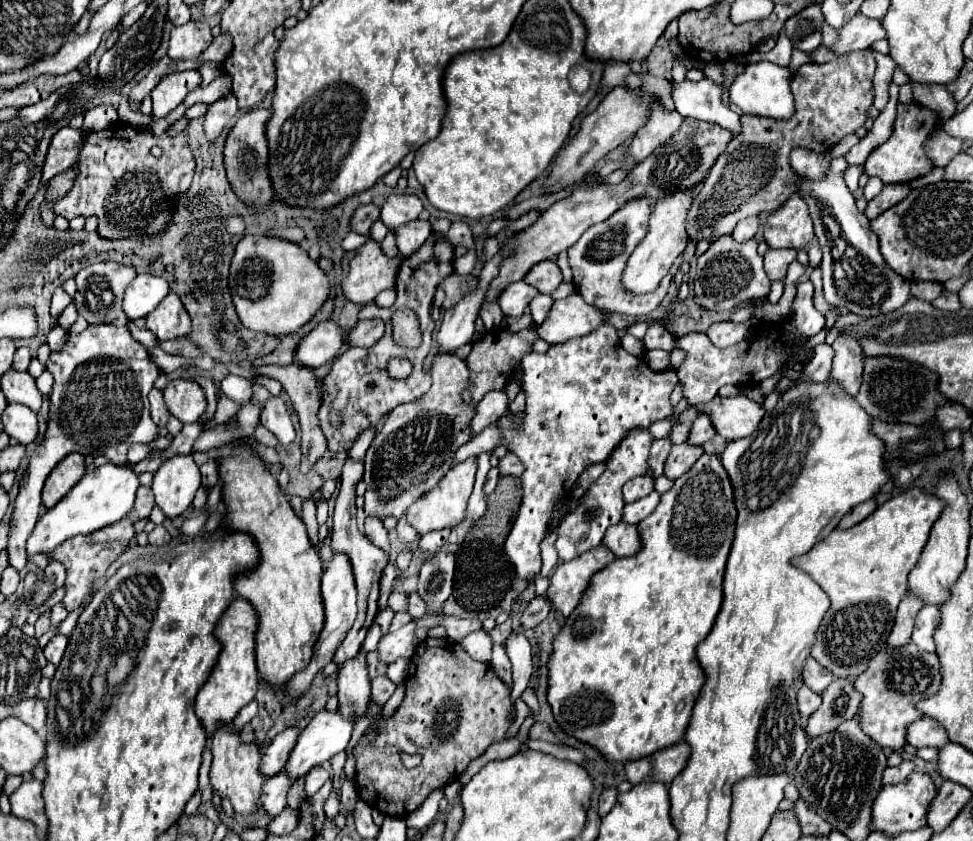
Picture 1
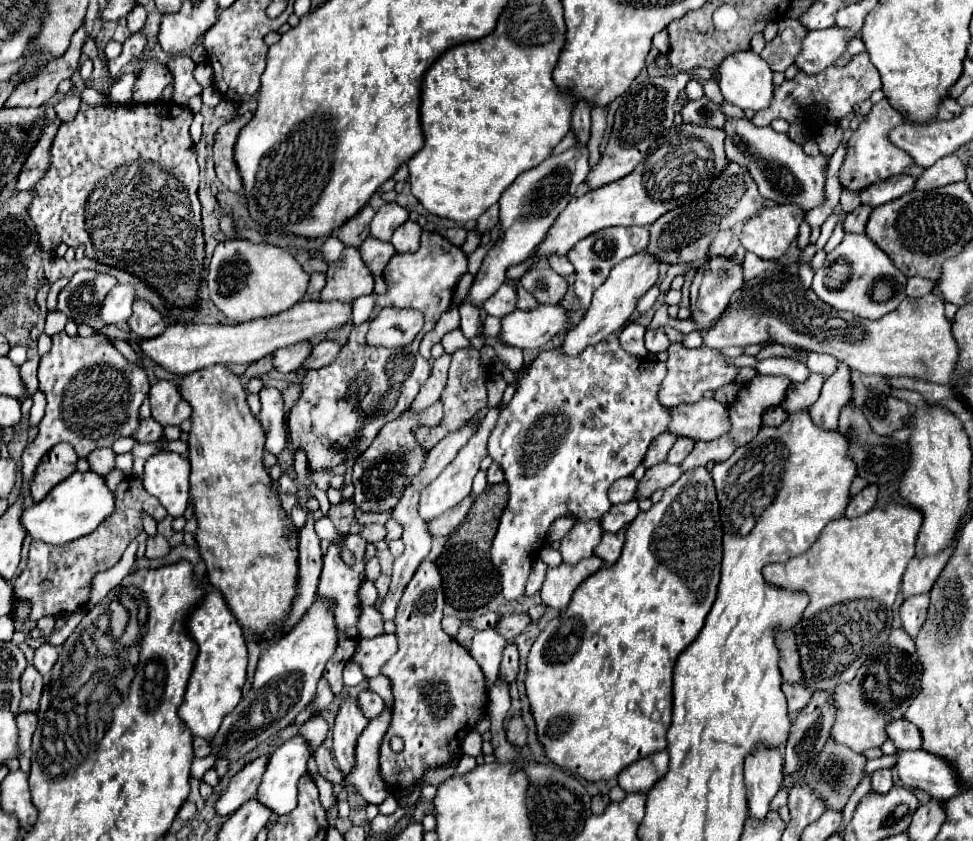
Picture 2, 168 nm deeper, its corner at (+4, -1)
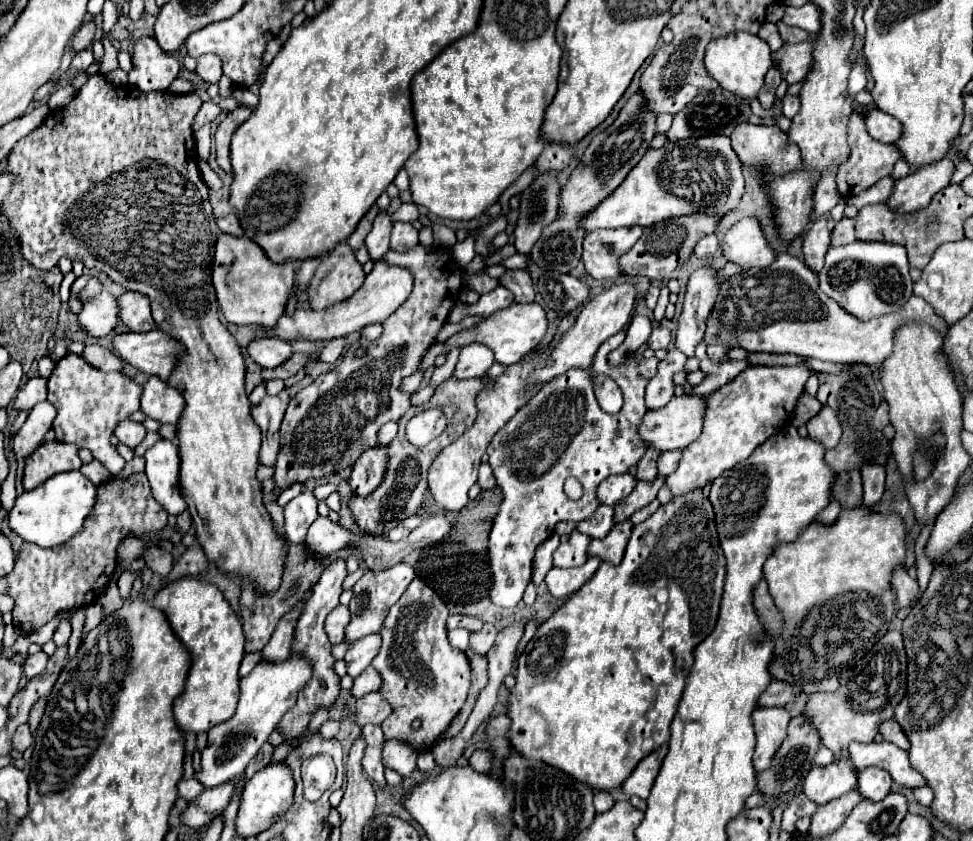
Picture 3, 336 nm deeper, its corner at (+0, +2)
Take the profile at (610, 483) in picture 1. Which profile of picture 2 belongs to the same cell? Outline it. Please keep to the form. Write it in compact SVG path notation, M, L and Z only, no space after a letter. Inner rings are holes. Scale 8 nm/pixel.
M598 521L576 523L560 543L562 561L568 565L574 565L590 557L596 543L600 543L600 537L602 537L602 529Z

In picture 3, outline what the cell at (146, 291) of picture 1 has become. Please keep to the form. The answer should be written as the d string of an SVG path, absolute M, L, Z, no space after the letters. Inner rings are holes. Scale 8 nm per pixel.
M100 292L100 296L94 296L84 304L82 312L78 314L80 326L96 338L104 338L110 334L118 322L120 306L116 304L116 296L110 292Z

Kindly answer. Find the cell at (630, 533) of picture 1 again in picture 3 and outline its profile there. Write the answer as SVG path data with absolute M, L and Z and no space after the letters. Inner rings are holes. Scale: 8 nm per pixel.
M630 520L614 524L612 532L606 538L590 542L588 556L598 556L604 562L620 564L622 556L624 556L624 550L626 550L626 544L628 544L628 538L630 538L630 530L632 530Z

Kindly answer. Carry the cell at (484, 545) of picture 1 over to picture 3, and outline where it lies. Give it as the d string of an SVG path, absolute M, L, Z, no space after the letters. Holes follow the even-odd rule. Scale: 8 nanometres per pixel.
M498 486L492 490L482 490L476 500L468 502L460 514L454 516L454 526L448 536L440 542L426 548L424 558L416 564L416 574L436 590L436 594L446 604L470 604L482 598L488 598L488 588L492 588L492 574L488 568L488 532L492 528L492 520L502 502L502 492ZM448 558L452 566L448 566Z

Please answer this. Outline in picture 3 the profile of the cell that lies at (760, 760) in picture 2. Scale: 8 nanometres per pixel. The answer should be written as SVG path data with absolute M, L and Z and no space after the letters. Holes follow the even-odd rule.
M758 708L752 714L756 730L756 752L754 770L764 772L772 764L772 756L778 752L780 742L784 742L790 712L786 708Z

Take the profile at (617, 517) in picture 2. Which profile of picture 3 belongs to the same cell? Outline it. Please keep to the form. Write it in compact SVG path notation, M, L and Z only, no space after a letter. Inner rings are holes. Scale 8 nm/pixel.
M602 504L602 508L598 508L592 516L588 516L584 522L580 522L576 530L588 534L590 538L604 538L614 524L616 524L614 506Z

